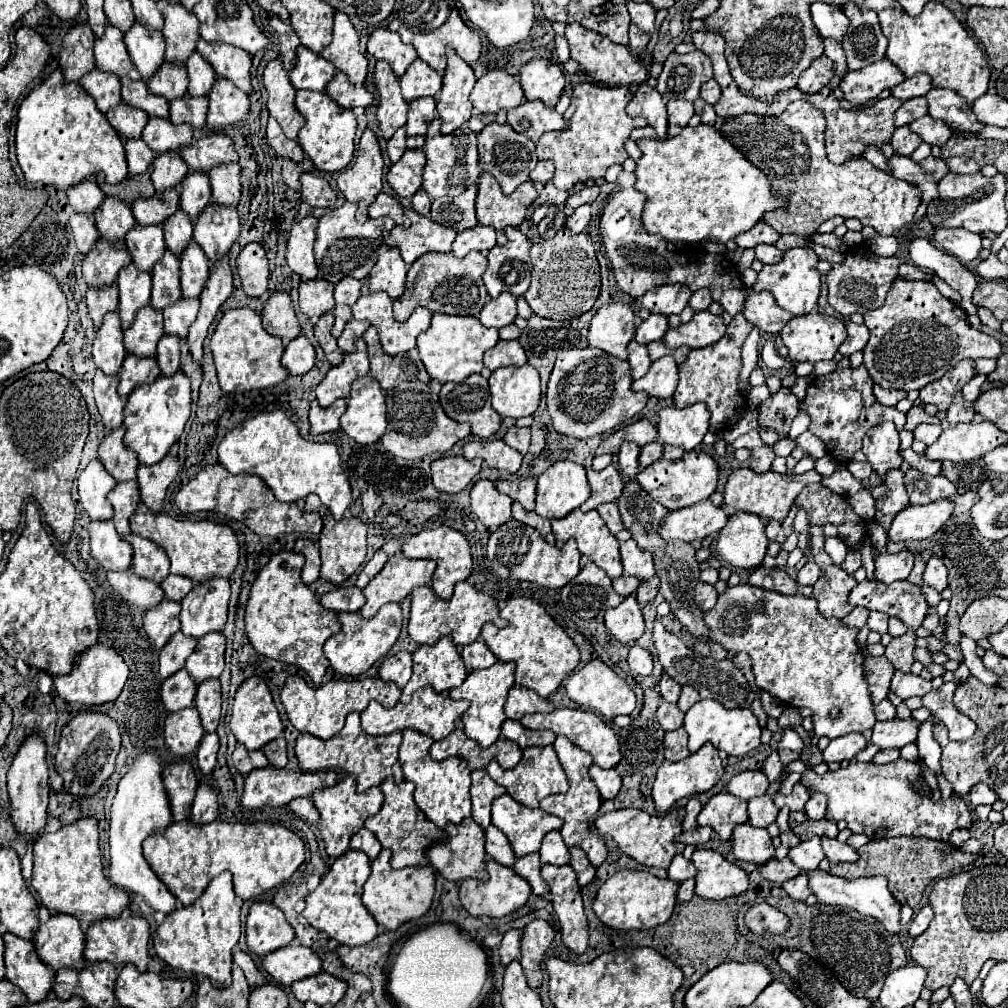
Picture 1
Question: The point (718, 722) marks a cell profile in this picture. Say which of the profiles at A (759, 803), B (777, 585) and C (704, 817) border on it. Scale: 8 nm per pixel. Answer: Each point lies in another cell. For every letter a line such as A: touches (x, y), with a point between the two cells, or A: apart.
A: apart
B: apart
C: apart

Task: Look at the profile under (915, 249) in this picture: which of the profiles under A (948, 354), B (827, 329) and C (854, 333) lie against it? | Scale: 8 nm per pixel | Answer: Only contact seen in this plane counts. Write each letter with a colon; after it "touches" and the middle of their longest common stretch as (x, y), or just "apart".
A: touches (963, 309)
B: apart
C: apart

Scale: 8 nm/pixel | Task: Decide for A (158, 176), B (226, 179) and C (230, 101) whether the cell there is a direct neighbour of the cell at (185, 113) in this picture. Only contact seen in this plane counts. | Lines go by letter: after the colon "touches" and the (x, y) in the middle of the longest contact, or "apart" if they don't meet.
A: apart
B: apart
C: touches (207, 110)

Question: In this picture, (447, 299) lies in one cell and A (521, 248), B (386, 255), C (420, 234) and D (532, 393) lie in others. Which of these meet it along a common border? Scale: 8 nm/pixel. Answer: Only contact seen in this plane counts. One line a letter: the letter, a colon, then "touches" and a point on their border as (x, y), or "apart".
A: touches (482, 277)
B: touches (405, 284)
C: touches (429, 252)
D: apart

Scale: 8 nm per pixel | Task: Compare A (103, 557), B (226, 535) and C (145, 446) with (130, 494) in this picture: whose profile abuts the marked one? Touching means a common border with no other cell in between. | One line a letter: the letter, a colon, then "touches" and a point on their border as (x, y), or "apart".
A: touches (115, 528)
B: touches (132, 514)
C: apart

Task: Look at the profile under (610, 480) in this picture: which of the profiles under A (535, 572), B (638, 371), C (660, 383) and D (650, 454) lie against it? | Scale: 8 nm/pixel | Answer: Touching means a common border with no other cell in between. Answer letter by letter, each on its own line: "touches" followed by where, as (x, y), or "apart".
A: apart
B: apart
C: apart
D: apart

